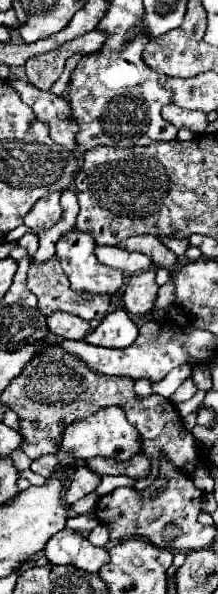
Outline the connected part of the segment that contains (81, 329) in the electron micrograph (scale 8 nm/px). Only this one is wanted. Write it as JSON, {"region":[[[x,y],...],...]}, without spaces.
{"region":[[[56,311],[48,319],[48,329],[64,339],[74,339],[74,341],[84,341],[86,335],[92,333],[92,327],[84,319],[76,319],[74,315],[66,315],[62,311]]]}

